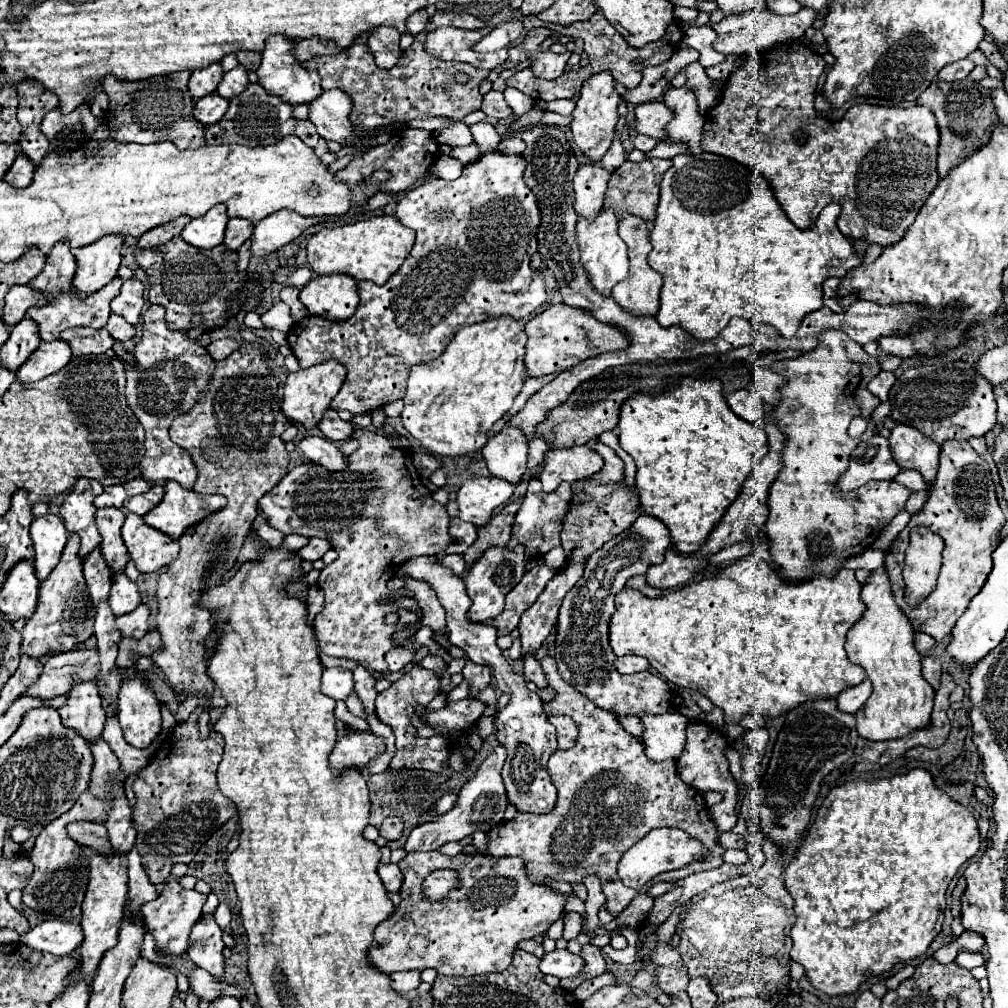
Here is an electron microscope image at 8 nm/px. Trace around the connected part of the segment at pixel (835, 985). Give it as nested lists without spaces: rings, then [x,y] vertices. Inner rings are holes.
[[[910,769],[908,773],[902,775],[894,775],[890,779],[872,779],[872,781],[848,781],[842,783],[834,789],[830,789],[830,793],[826,795],[822,807],[818,809],[818,815],[814,819],[814,825],[808,829],[802,845],[798,847],[796,855],[792,857],[788,869],[786,869],[786,889],[790,891],[792,899],[794,899],[794,915],[796,915],[796,923],[790,931],[792,937],[792,951],[790,957],[798,963],[804,965],[806,975],[810,979],[810,983],[826,993],[826,995],[848,995],[854,993],[858,989],[858,985],[864,981],[864,977],[868,975],[880,975],[890,971],[896,963],[902,961],[910,961],[918,955],[924,955],[928,945],[934,941],[934,937],[940,933],[942,923],[936,923],[938,917],[944,913],[946,907],[946,889],[950,885],[950,881],[954,879],[956,871],[968,861],[972,859],[980,849],[980,831],[978,831],[978,821],[974,819],[974,815],[968,811],[968,807],[956,803],[950,795],[946,795],[942,789],[938,789],[934,785],[932,775],[922,769]]]

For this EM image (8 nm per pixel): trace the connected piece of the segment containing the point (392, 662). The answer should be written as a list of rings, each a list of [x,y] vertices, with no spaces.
[[[392,647],[392,649],[386,653],[388,671],[385,674],[400,671],[406,663],[412,661],[412,653],[414,653],[414,649],[408,651],[408,649],[404,649],[404,647]]]

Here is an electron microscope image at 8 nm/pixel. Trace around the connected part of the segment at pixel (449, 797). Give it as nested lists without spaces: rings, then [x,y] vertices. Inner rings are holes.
[[[446,793],[436,805],[434,805],[434,809],[436,809],[436,813],[438,815],[442,815],[442,813],[446,813],[446,811],[450,811],[452,807],[454,807],[454,803],[456,803],[456,799],[458,799],[458,795],[456,793]]]

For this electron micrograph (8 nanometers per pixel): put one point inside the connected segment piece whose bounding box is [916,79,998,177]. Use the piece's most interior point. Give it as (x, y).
(964, 111)

